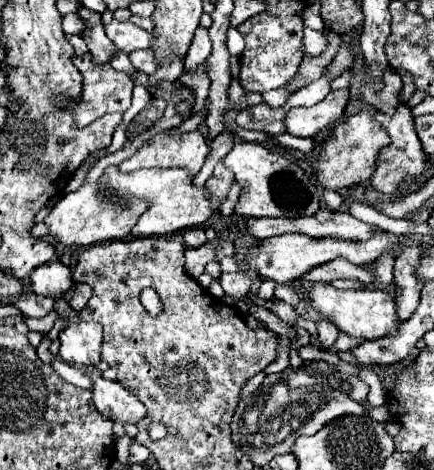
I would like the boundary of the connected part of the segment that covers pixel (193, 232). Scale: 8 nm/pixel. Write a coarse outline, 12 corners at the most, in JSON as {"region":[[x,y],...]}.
{"region":[[189,228],[183,240],[187,248],[199,248],[207,242],[205,230]]}

